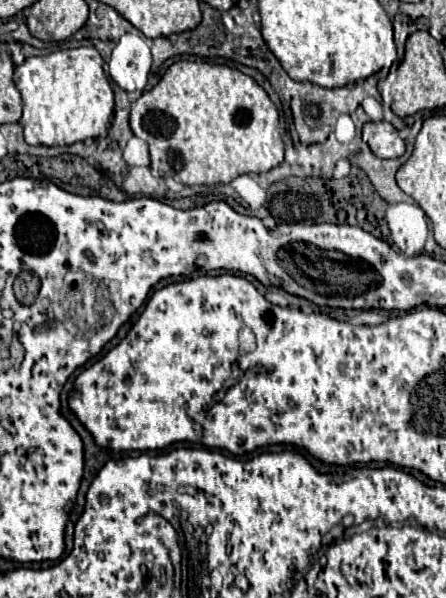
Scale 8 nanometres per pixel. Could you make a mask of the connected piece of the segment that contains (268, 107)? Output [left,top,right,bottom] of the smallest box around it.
[130,59,284,186]

